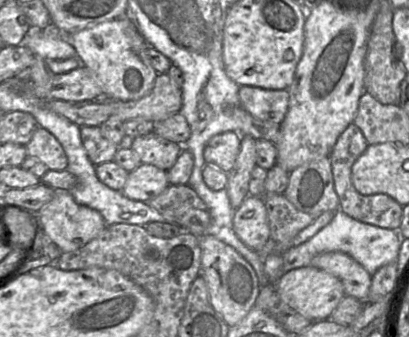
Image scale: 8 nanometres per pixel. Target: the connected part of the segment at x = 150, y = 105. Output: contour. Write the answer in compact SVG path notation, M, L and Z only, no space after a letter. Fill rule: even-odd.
M160 73L152 90L142 98L109 103L110 116L116 116L121 121L143 118L155 122L179 113L182 107L182 91L167 73Z

